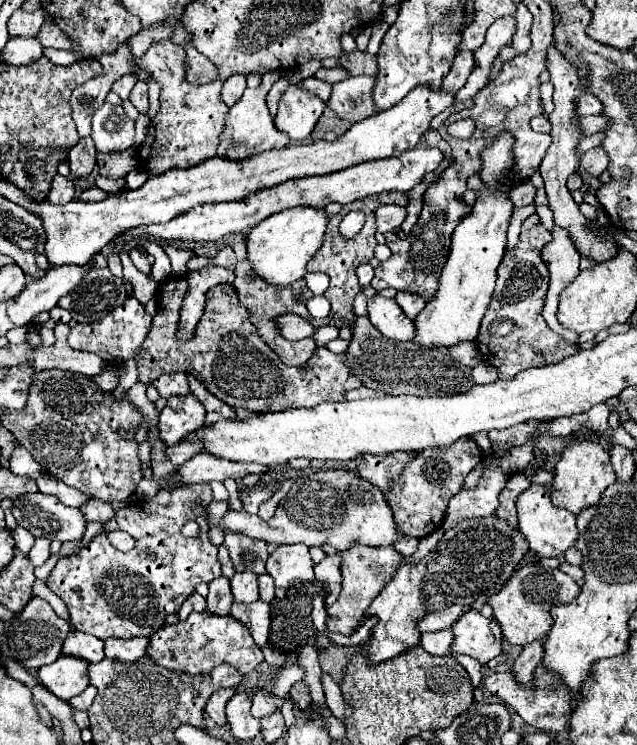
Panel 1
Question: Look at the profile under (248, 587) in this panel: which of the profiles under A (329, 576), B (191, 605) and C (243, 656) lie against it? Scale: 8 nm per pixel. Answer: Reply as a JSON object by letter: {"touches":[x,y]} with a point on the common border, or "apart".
{"A":"apart","B":"apart","C":"apart"}

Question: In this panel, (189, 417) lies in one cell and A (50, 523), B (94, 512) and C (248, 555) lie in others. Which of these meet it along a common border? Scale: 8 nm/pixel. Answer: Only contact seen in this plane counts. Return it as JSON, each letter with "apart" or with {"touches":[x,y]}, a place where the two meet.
{"A":"apart","B":"apart","C":"apart"}

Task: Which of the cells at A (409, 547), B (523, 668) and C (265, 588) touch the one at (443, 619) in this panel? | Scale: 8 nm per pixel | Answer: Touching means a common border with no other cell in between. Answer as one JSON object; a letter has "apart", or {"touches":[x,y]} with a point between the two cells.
{"A":"apart","B":"apart","C":"apart"}

